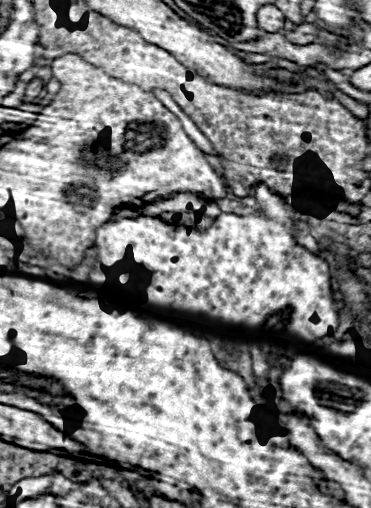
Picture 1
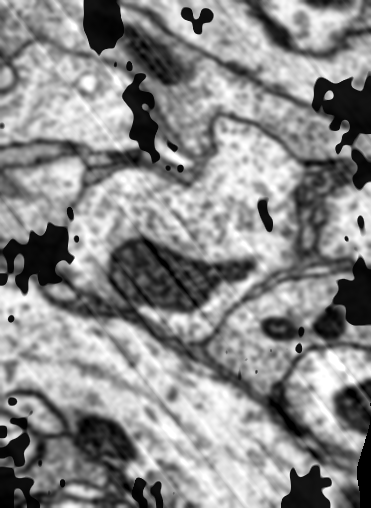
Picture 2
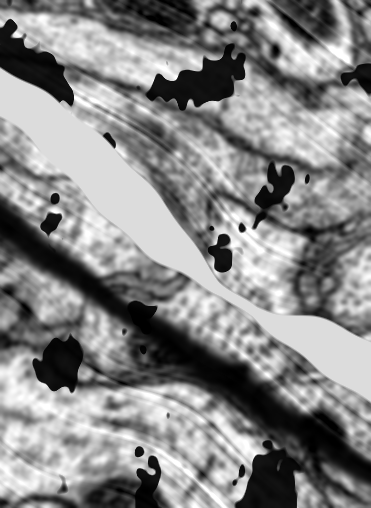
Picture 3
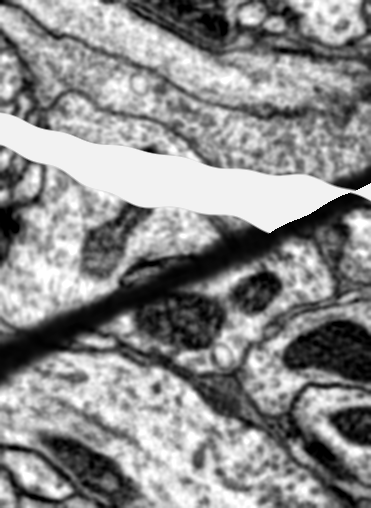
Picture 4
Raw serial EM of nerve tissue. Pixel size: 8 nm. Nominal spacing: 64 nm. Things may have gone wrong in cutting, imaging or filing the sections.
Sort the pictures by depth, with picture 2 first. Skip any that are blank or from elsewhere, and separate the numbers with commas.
2, 3, 4, 1

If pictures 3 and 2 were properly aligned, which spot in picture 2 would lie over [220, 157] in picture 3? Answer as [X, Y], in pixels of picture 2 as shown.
[222, 86]

